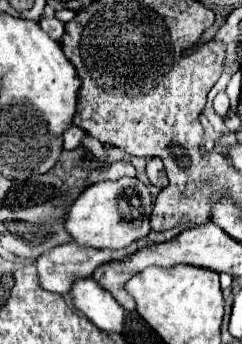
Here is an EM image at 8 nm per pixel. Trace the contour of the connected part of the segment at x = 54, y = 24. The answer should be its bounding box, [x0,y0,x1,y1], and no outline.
[40,18,64,42]

